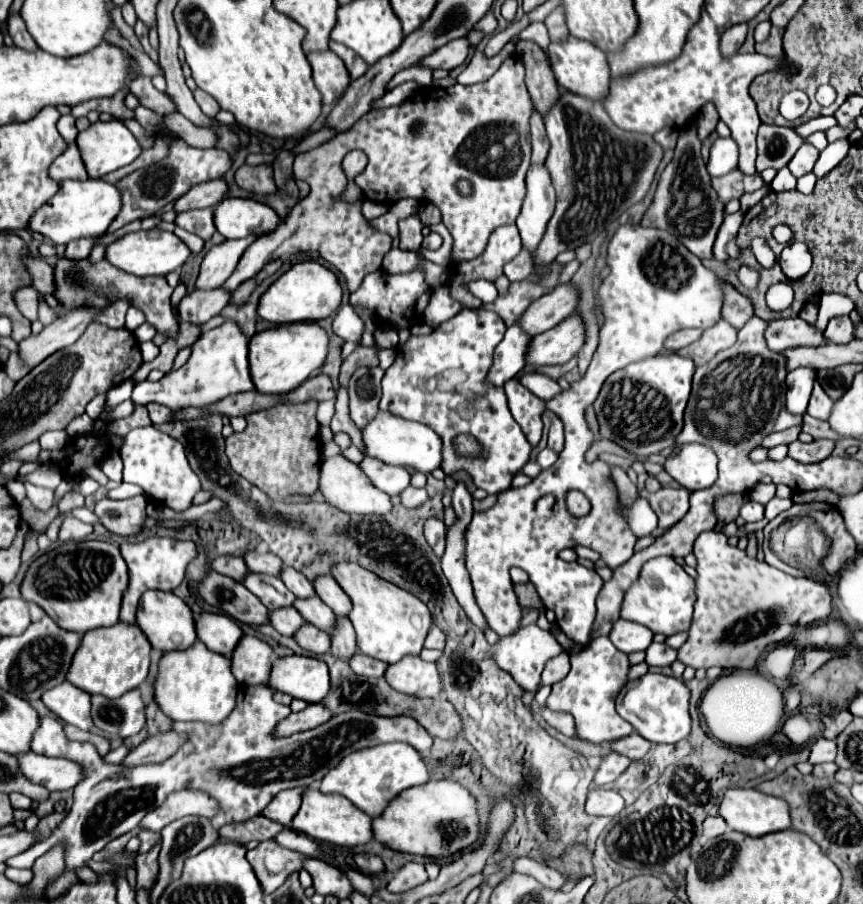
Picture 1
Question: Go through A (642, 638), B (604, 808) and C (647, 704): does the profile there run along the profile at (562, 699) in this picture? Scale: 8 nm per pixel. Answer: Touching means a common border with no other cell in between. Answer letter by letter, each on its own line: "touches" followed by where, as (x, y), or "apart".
A: touches (616, 647)
B: apart
C: touches (618, 712)

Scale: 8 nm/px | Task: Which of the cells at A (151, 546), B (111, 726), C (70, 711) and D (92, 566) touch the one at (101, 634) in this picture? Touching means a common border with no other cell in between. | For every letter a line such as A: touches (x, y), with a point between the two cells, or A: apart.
A: touches (127, 623)
B: touches (115, 697)
C: touches (78, 687)
D: touches (101, 626)

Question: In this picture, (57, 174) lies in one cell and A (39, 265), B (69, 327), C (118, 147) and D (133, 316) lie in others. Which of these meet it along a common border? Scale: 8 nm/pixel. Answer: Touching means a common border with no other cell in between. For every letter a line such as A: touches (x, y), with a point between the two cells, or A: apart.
A: apart
B: apart
C: touches (82, 159)
D: apart

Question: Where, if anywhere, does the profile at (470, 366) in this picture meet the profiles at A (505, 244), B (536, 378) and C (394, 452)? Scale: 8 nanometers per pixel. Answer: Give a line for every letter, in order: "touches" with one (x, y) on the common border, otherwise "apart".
A: touches (472, 308)
B: apart
C: touches (420, 423)

